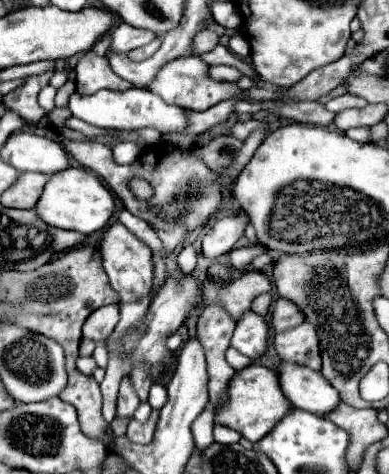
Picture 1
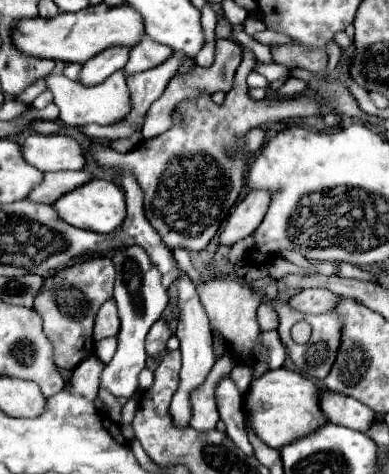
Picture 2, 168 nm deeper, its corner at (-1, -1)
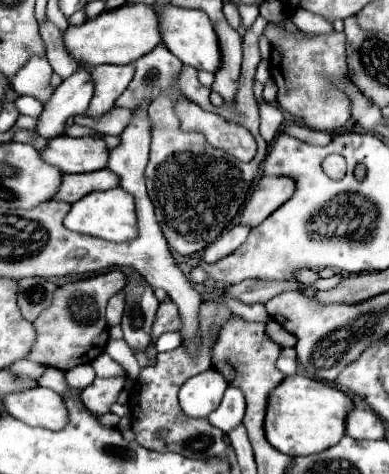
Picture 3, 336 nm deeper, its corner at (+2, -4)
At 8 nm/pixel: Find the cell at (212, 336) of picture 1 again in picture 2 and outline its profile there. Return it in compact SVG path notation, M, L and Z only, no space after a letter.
M222 379L216 387L216 399L218 399L218 411L220 419L226 423L228 437L240 447L246 455L254 455L252 445L246 437L246 415L242 407L242 399L238 395L238 389L232 379Z

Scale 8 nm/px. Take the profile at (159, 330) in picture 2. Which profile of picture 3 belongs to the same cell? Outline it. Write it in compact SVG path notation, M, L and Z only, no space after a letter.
M163 302L157 310L157 318L151 328L151 344L155 344L155 340L161 334L175 332L179 326L181 326L181 322L179 322L179 314L177 314L177 306L173 302Z

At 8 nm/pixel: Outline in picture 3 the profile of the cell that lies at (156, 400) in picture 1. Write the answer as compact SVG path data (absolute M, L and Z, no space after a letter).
M115 340L115 342L109 342L107 344L107 354L117 360L121 366L127 368L127 374L131 380L137 380L139 378L139 372L141 372L141 366L137 364L133 352L129 350L129 346L123 342L123 340Z

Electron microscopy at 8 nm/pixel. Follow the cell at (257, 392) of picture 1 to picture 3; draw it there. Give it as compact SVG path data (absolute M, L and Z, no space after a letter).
M303 374L287 376L271 394L265 414L265 438L287 456L307 456L321 452L345 434L345 416L353 406L351 398L327 382L307 378Z

